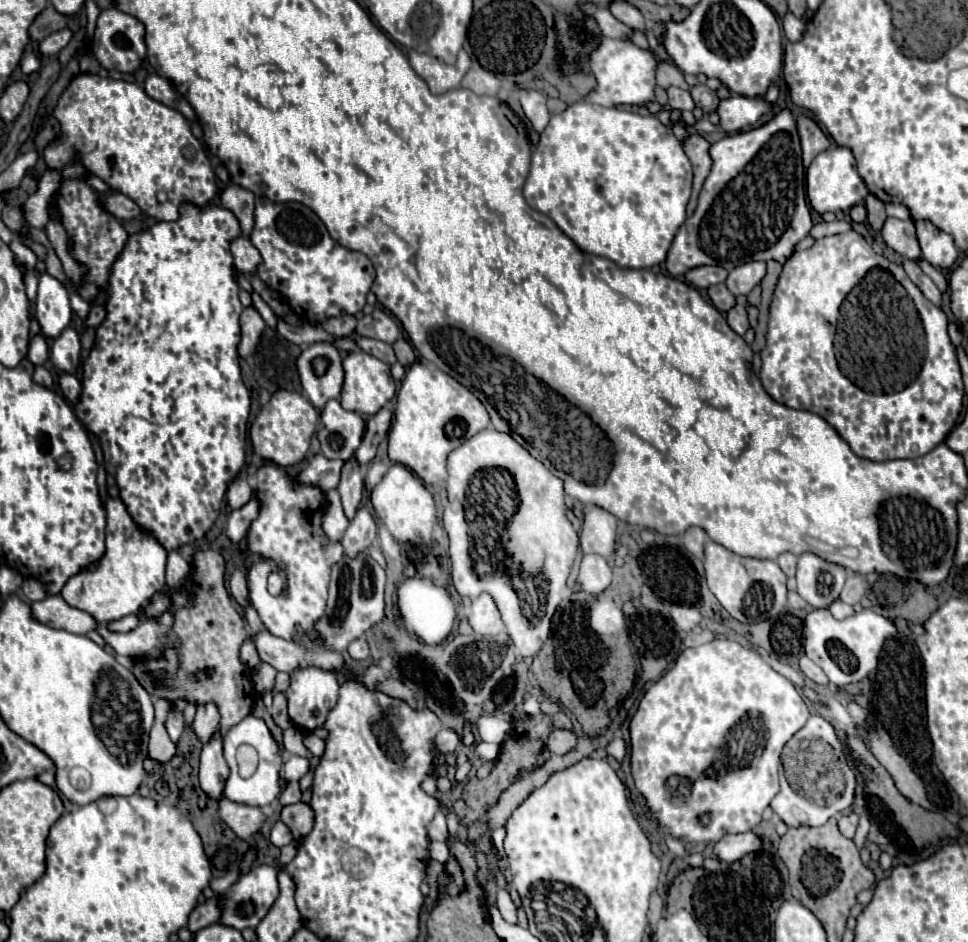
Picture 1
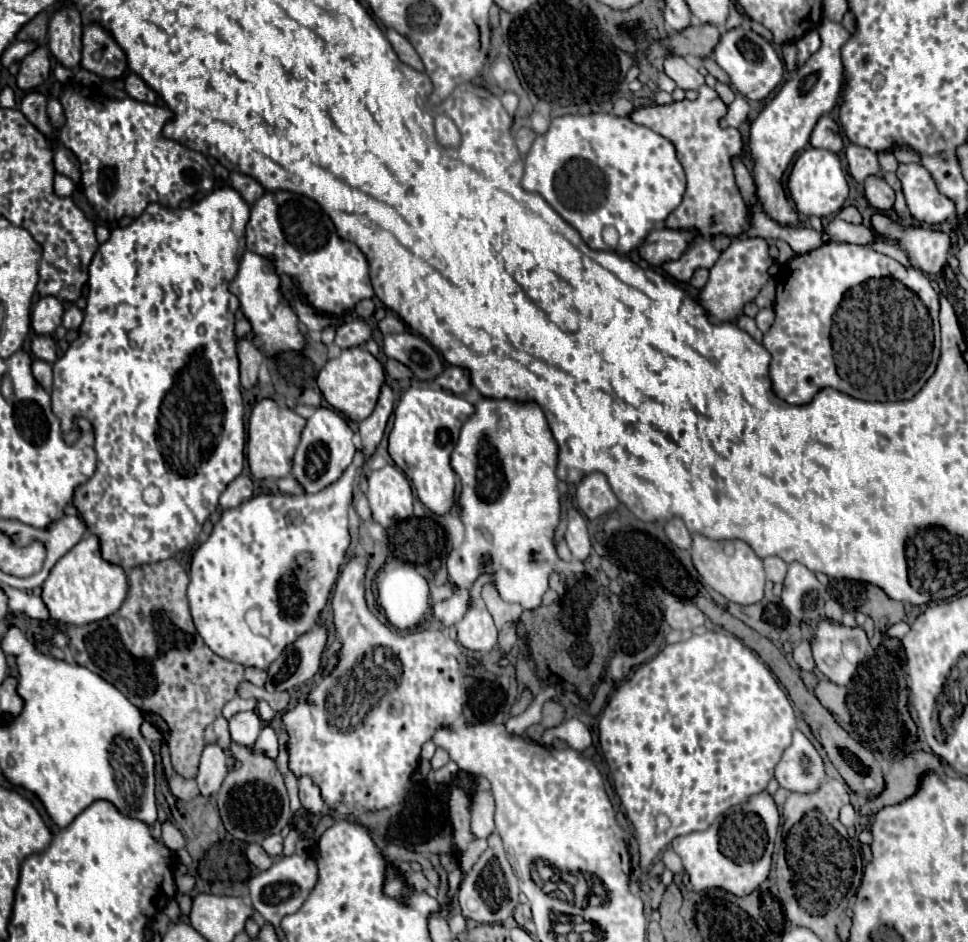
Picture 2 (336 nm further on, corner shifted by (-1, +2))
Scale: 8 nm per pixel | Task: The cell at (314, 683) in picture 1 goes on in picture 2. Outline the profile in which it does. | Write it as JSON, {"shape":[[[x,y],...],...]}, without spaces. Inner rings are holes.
{"shape":[[[302,776],[302,780],[298,780],[298,794],[300,794],[300,802],[302,802],[302,810],[306,810],[310,816],[324,816],[326,814],[326,804],[320,796],[318,786]]]}

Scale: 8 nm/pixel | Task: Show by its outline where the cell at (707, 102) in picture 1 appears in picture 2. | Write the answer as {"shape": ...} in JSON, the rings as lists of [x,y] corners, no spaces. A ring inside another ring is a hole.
{"shape":[[[680,56],[666,58],[664,70],[682,90],[698,90],[704,84],[704,76]]]}

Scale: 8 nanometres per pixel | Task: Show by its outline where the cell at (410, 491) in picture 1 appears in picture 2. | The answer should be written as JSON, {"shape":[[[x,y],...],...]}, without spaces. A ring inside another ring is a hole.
{"shape":[[[388,464],[374,470],[368,476],[368,502],[372,508],[372,518],[388,528],[396,520],[406,520],[412,516],[412,488],[406,474]]]}

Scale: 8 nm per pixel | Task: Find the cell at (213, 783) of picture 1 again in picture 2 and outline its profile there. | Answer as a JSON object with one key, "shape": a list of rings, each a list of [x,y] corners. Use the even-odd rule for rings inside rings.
{"shape":[[[250,844],[246,850],[246,856],[258,870],[266,870],[272,866],[272,858],[264,852],[264,848],[260,844]]]}

